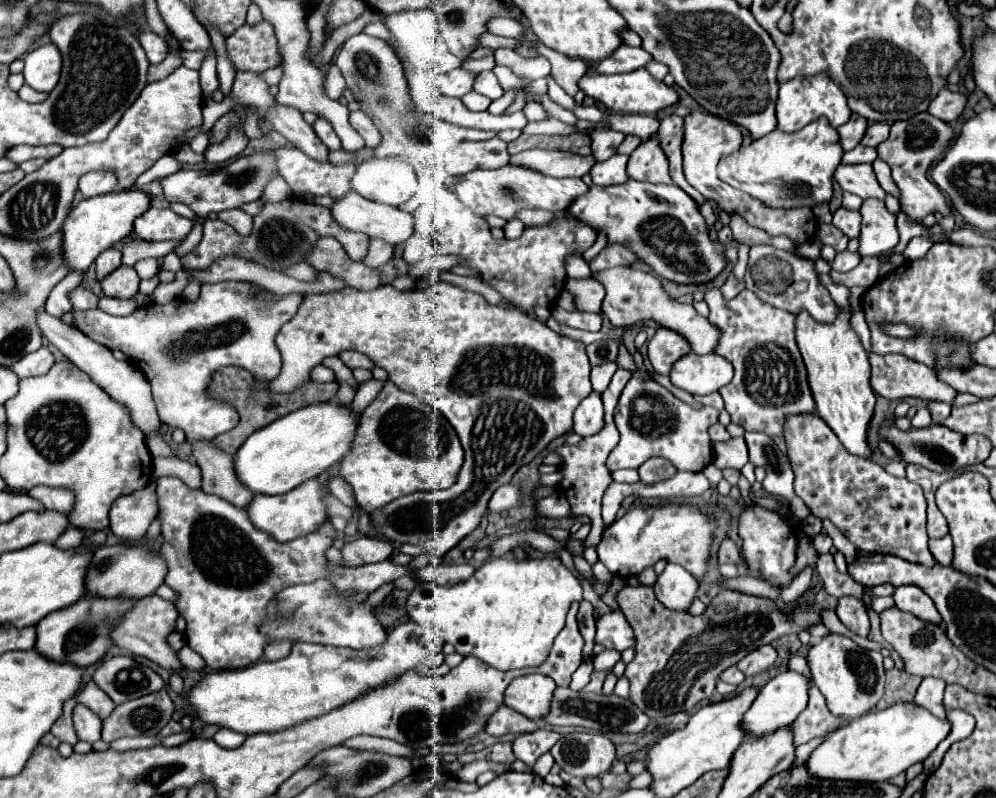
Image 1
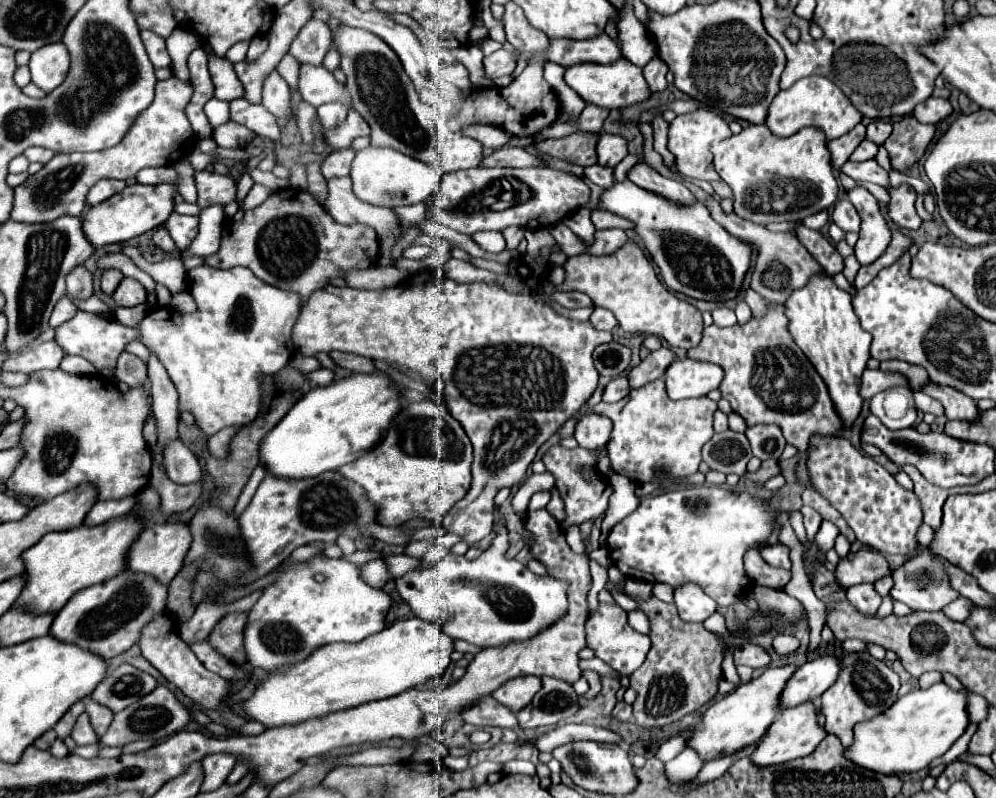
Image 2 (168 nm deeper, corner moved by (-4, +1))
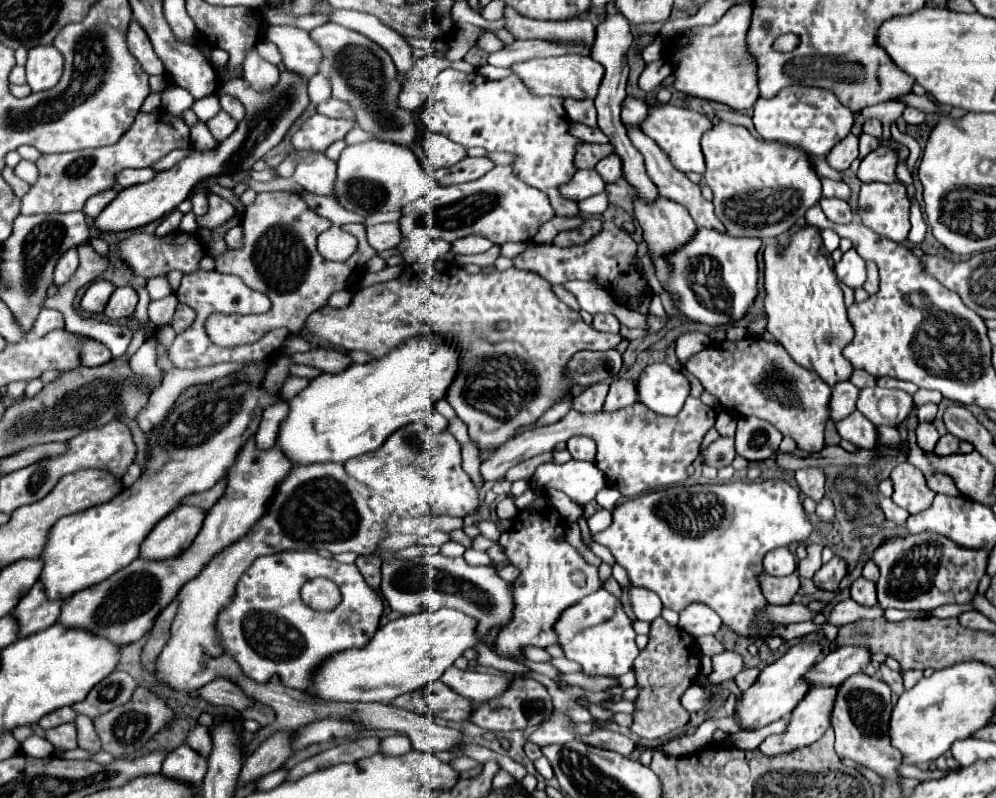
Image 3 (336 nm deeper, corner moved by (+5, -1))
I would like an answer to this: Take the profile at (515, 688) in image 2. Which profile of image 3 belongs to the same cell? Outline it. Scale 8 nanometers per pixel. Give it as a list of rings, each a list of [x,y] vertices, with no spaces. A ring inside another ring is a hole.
[[[455,666],[447,668],[439,680],[445,686],[449,686],[453,692],[457,692],[459,696],[463,696],[471,702],[487,702],[487,700],[503,694],[503,690],[507,690],[507,686],[511,684],[511,680],[507,680],[503,676],[481,674],[481,672],[473,672],[473,670],[459,670]]]

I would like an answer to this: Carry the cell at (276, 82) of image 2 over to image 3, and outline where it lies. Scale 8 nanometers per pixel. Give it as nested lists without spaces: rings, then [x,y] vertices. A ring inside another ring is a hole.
[[[255,46],[247,50],[245,54],[245,62],[243,62],[243,78],[247,78],[247,82],[251,86],[255,86],[255,90],[267,90],[271,86],[275,86],[275,82],[279,82],[279,68],[267,60],[263,60]]]

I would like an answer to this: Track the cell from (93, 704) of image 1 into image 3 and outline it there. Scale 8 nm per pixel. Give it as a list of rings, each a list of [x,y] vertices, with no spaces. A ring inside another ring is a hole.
[[[77,716],[75,718],[75,728],[77,728],[77,746],[87,750],[87,752],[99,752],[101,750],[101,740],[93,728],[93,720],[87,716]]]

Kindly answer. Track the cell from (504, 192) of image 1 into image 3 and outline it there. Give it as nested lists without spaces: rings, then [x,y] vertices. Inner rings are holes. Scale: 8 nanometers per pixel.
[[[495,166],[485,176],[467,184],[455,184],[445,188],[433,186],[423,198],[403,206],[399,228],[403,238],[407,240],[425,236],[425,220],[427,220],[427,236],[441,238],[447,242],[471,236],[471,234],[451,234],[451,232],[473,232],[489,238],[495,244],[509,242],[497,238],[525,238],[525,240],[511,240],[511,242],[531,242],[539,226],[551,220],[553,216],[555,210],[547,202],[547,194],[515,178],[511,166]]]

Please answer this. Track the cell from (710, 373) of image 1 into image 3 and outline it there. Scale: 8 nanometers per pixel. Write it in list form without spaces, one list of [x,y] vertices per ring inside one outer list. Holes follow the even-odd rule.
[[[665,362],[649,364],[637,380],[637,400],[661,416],[675,416],[687,396],[687,378]]]

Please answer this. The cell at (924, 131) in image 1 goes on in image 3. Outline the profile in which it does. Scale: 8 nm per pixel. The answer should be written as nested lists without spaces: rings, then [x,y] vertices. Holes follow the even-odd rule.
[[[864,183],[857,196],[857,216],[873,232],[901,244],[911,230],[906,188],[898,183]]]

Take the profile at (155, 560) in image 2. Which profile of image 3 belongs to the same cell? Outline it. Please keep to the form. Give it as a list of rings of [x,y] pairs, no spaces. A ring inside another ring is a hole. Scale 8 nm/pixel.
[[[181,504],[175,508],[151,530],[141,546],[141,558],[165,560],[179,556],[199,534],[205,514],[199,506]]]

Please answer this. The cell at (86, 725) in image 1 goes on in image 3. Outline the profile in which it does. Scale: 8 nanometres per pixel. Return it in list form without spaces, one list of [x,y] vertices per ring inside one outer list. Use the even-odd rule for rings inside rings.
[[[61,724],[57,728],[51,728],[45,732],[45,738],[61,750],[71,750],[77,746],[77,732],[75,732],[75,724]]]

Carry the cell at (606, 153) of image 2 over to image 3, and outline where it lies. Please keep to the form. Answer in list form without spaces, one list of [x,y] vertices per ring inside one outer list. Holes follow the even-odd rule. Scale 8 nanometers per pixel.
[[[611,154],[611,156],[603,158],[603,162],[599,162],[599,166],[597,166],[595,170],[601,174],[601,178],[605,180],[605,184],[617,182],[617,180],[621,180],[621,176],[623,176],[621,160],[619,160],[617,154]]]

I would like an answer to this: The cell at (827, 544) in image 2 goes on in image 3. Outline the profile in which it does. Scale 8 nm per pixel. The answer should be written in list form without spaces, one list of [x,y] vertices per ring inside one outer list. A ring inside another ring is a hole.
[[[823,498],[823,500],[817,504],[817,516],[819,516],[819,520],[823,520],[823,522],[831,522],[833,516],[835,516],[835,504],[833,504],[829,498]]]

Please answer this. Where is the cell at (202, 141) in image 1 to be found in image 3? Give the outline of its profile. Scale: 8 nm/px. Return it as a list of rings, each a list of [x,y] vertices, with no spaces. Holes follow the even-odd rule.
[[[213,94],[211,98],[197,100],[197,102],[191,106],[191,110],[195,112],[195,116],[197,116],[197,120],[199,120],[199,122],[207,122],[209,118],[213,118],[213,116],[215,116],[215,114],[221,110],[217,94]]]

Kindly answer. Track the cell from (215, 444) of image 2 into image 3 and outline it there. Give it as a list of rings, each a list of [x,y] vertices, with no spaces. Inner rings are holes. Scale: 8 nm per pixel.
[[[250,437],[235,466],[227,472],[227,488],[223,498],[219,498],[219,502],[215,502],[215,506],[207,512],[201,532],[183,554],[167,558],[165,562],[137,558],[101,584],[85,588],[83,592],[63,600],[59,622],[69,628],[85,628],[93,634],[111,638],[111,642],[117,646],[143,638],[153,628],[159,612],[177,596],[181,586],[199,576],[199,572],[219,554],[219,550],[225,550],[233,542],[241,540],[251,526],[255,526],[255,522],[265,514],[267,502],[275,488],[285,480],[291,468],[293,462],[283,454],[281,448],[273,446],[269,450],[259,450],[255,446],[255,437]]]

